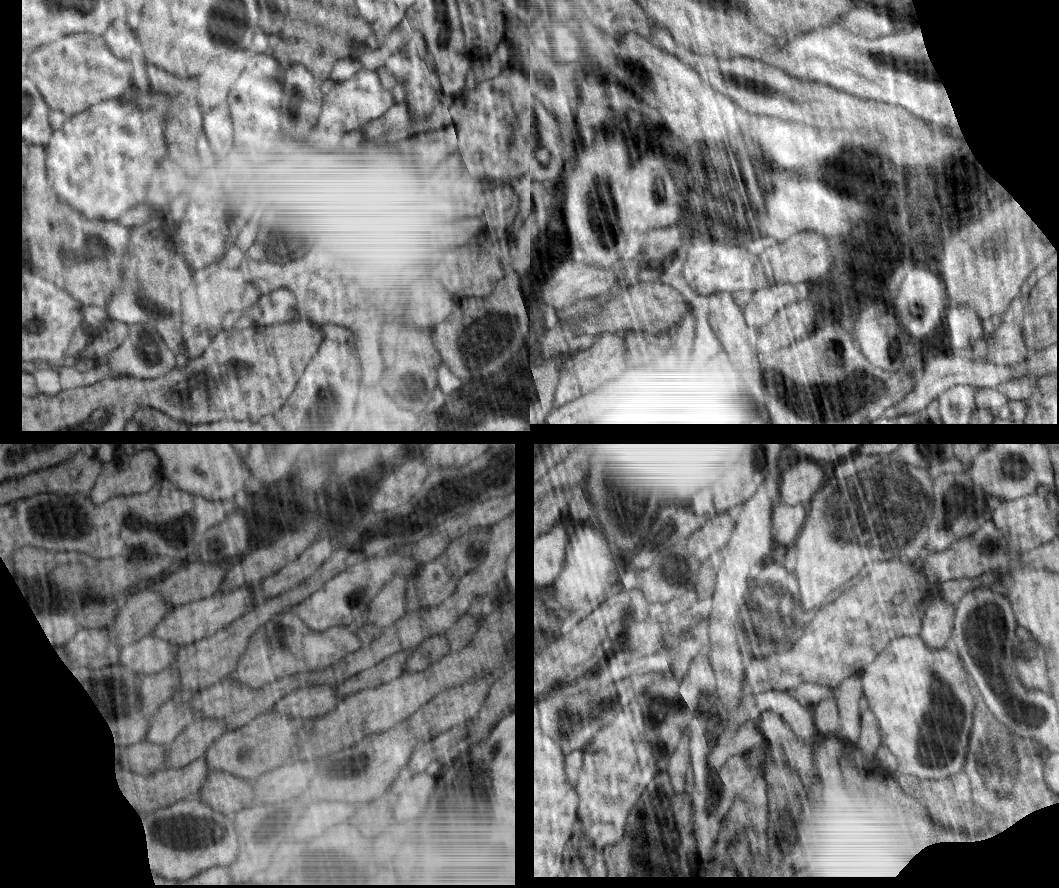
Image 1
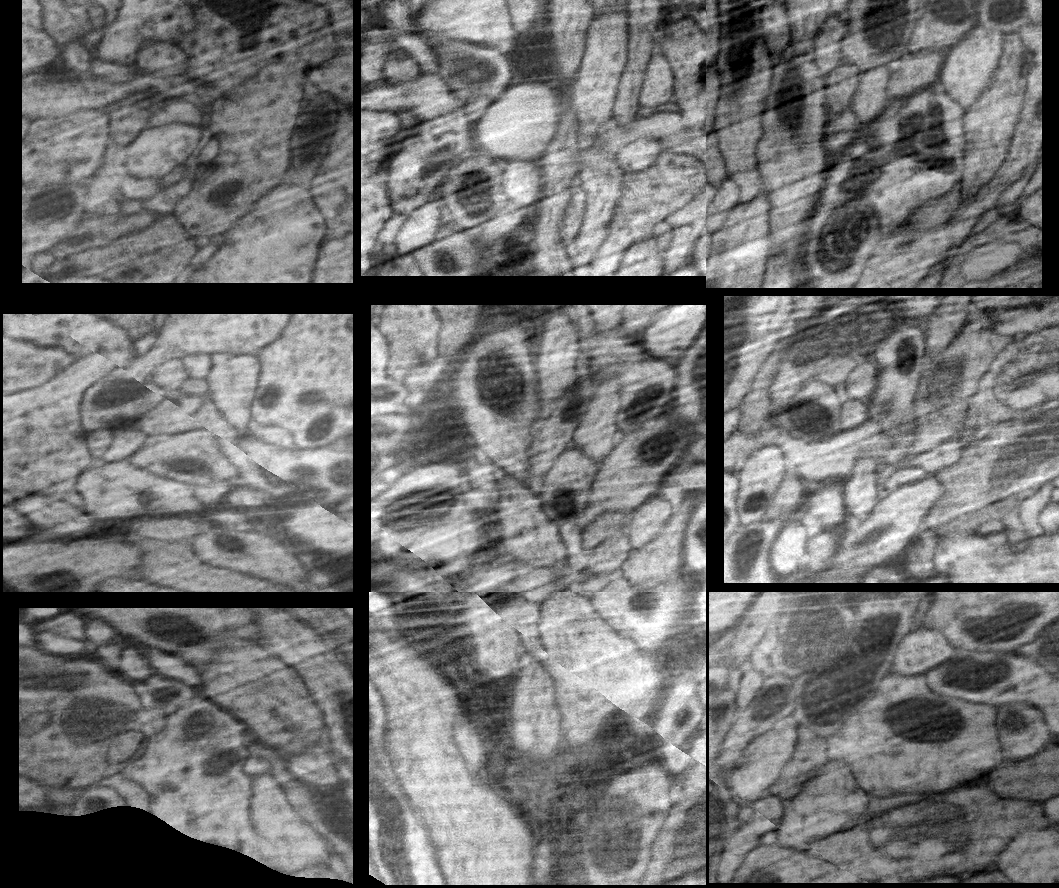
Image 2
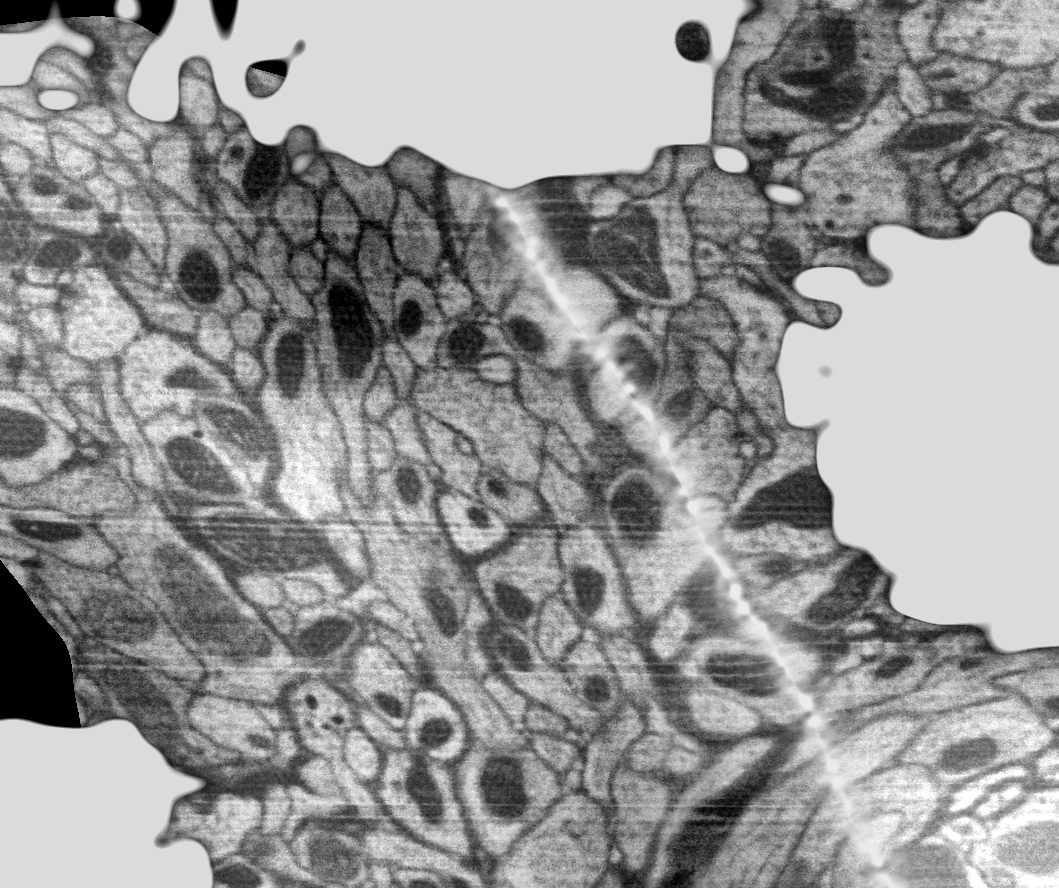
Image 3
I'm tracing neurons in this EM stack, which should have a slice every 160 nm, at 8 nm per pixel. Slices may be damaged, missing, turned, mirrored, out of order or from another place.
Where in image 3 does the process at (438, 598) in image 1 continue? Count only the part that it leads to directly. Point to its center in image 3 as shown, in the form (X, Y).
(459, 471)

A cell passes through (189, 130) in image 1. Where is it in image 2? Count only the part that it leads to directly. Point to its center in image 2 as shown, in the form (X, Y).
(126, 119)

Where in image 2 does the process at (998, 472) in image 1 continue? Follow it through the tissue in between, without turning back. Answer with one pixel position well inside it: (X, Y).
(830, 798)

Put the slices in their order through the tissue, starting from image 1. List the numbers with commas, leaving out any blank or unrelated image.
1, 2, 3

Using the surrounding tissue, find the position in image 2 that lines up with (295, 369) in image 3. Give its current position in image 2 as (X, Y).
(796, 153)

